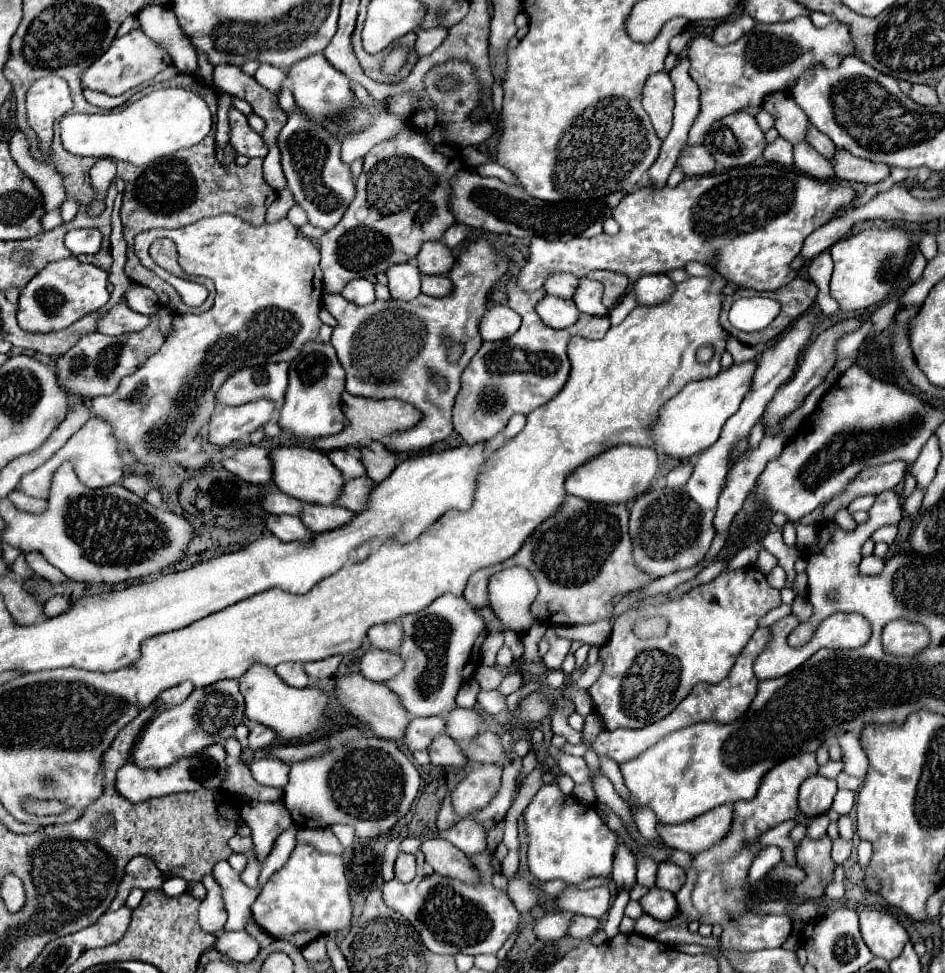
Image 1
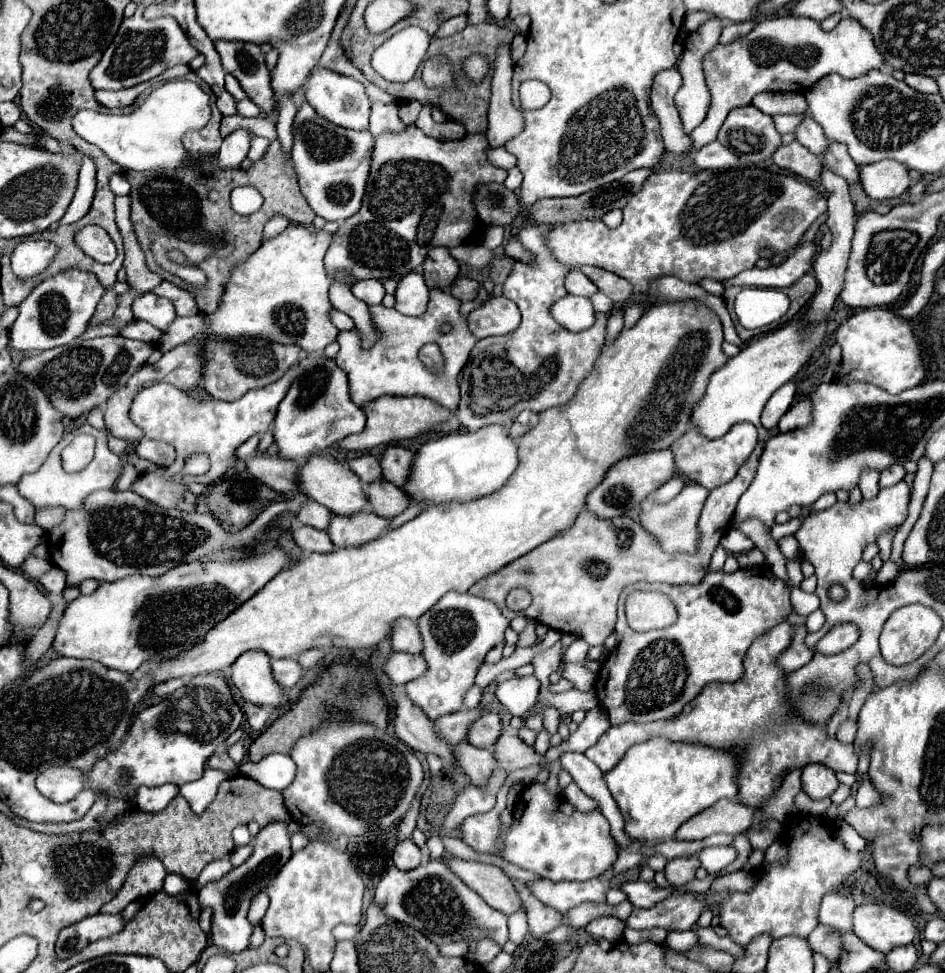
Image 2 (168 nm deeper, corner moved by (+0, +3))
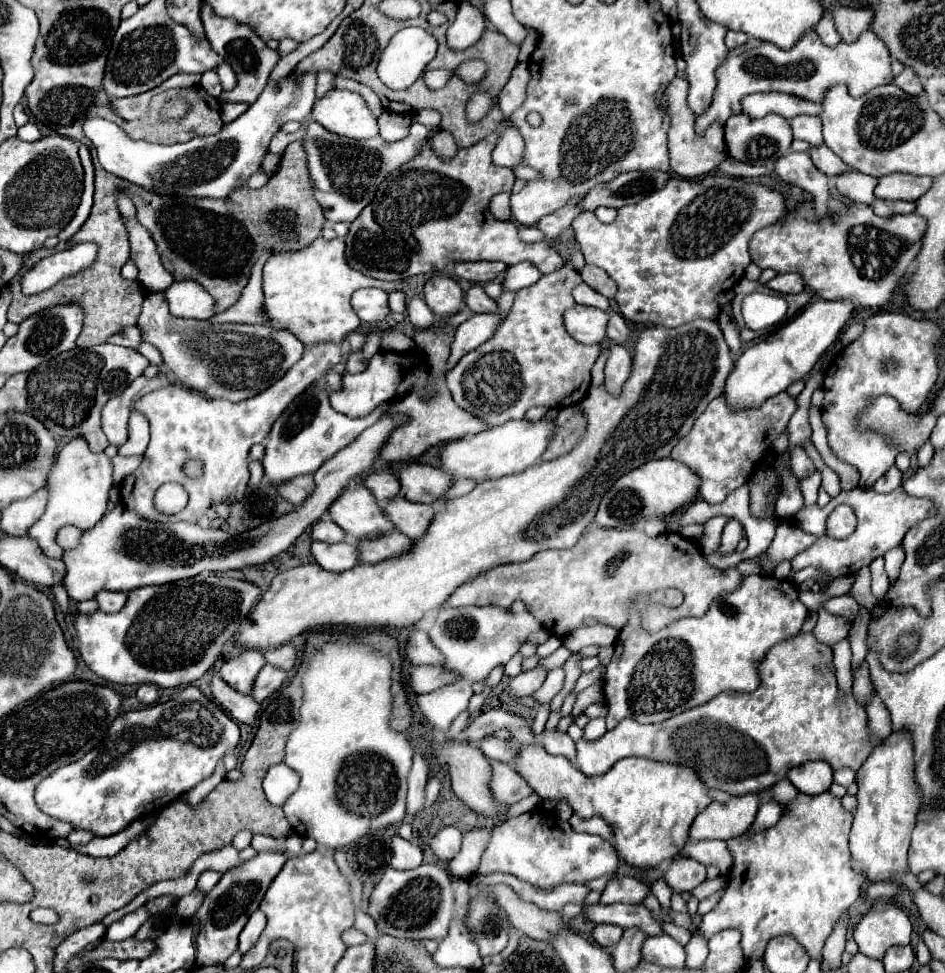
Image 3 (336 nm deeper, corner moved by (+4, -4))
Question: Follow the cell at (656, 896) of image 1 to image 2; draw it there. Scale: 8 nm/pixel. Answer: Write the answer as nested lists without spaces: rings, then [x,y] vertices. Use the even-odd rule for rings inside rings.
[[[644,880],[626,882],[624,886],[620,886],[620,890],[628,896],[628,900],[636,908],[652,908],[654,904],[662,902],[672,894],[672,888],[660,888],[656,882],[644,882]]]

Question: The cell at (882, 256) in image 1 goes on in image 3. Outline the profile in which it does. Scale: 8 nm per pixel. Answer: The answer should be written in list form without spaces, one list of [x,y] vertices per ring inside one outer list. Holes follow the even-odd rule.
[[[812,203],[790,211],[784,215],[780,225],[772,225],[760,229],[750,241],[750,257],[760,269],[774,269],[778,273],[800,273],[806,287],[812,289],[818,297],[830,301],[852,301],[858,307],[882,307],[886,305],[896,287],[902,283],[908,267],[920,253],[922,237],[926,231],[926,219],[916,213],[910,215],[892,215],[892,217],[878,217],[868,205],[850,205],[844,211],[830,213],[824,223],[818,223],[814,217]]]

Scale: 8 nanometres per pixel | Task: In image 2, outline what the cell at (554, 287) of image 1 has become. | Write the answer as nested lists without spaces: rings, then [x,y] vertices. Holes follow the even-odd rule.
[[[574,270],[566,276],[566,290],[568,294],[576,294],[576,296],[592,296],[598,292],[596,284],[592,284],[580,270]]]

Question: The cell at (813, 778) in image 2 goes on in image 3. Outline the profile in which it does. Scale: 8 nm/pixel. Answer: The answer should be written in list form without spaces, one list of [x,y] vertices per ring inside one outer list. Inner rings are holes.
[[[808,761],[788,771],[792,785],[804,795],[820,795],[832,785],[832,769],[824,761]]]

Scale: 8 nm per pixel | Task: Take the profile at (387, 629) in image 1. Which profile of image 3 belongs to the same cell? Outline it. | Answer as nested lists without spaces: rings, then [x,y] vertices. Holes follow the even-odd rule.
[[[414,629],[408,637],[406,643],[406,661],[412,665],[440,665],[440,651],[436,651],[436,647],[432,647],[428,635],[420,629]]]

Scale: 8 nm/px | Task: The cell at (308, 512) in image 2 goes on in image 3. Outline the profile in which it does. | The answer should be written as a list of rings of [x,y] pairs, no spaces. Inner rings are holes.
[[[324,517],[312,525],[312,539],[322,541],[322,543],[340,543],[346,539],[346,535],[344,535],[344,531],[340,531],[340,527],[336,523],[332,523],[328,517]]]

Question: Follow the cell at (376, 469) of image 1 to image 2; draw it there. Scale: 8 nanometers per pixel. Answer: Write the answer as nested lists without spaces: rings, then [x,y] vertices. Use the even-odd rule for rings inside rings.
[[[388,446],[388,450],[384,452],[384,456],[380,460],[384,478],[396,486],[404,486],[410,476],[412,460],[414,460],[412,450],[406,450],[402,446]]]

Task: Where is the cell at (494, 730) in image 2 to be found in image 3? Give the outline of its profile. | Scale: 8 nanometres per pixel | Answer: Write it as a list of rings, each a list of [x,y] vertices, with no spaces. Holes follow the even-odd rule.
[[[488,735],[478,743],[478,749],[488,759],[496,759],[496,761],[504,761],[504,763],[512,763],[512,759],[516,757],[516,747],[518,747],[516,741],[504,741],[494,735]]]

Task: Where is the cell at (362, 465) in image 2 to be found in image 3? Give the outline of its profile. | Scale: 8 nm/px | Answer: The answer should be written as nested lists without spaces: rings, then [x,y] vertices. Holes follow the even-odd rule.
[[[378,471],[378,473],[370,473],[364,477],[364,487],[368,487],[372,491],[372,495],[376,497],[378,503],[392,499],[396,495],[400,495],[400,483],[398,479],[388,473],[388,471]]]

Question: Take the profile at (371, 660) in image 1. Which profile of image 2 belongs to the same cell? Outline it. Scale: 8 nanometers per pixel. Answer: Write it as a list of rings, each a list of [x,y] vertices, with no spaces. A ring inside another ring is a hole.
[[[394,652],[388,658],[384,672],[392,680],[392,684],[406,684],[408,680],[414,680],[416,676],[422,676],[426,672],[426,660],[422,654]]]

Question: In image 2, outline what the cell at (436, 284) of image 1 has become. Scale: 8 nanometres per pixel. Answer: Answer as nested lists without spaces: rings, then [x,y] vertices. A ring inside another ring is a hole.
[[[458,278],[452,286],[450,286],[450,294],[456,296],[458,300],[466,302],[466,300],[474,300],[478,296],[478,288],[480,284],[476,280],[470,278]]]

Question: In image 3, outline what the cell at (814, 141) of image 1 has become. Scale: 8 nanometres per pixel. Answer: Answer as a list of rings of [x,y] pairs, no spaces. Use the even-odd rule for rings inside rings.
[[[848,171],[848,173],[840,173],[834,177],[836,189],[846,195],[848,199],[854,199],[856,203],[862,205],[870,205],[874,201],[874,187],[876,187],[876,179],[864,173],[856,173],[856,171]]]

